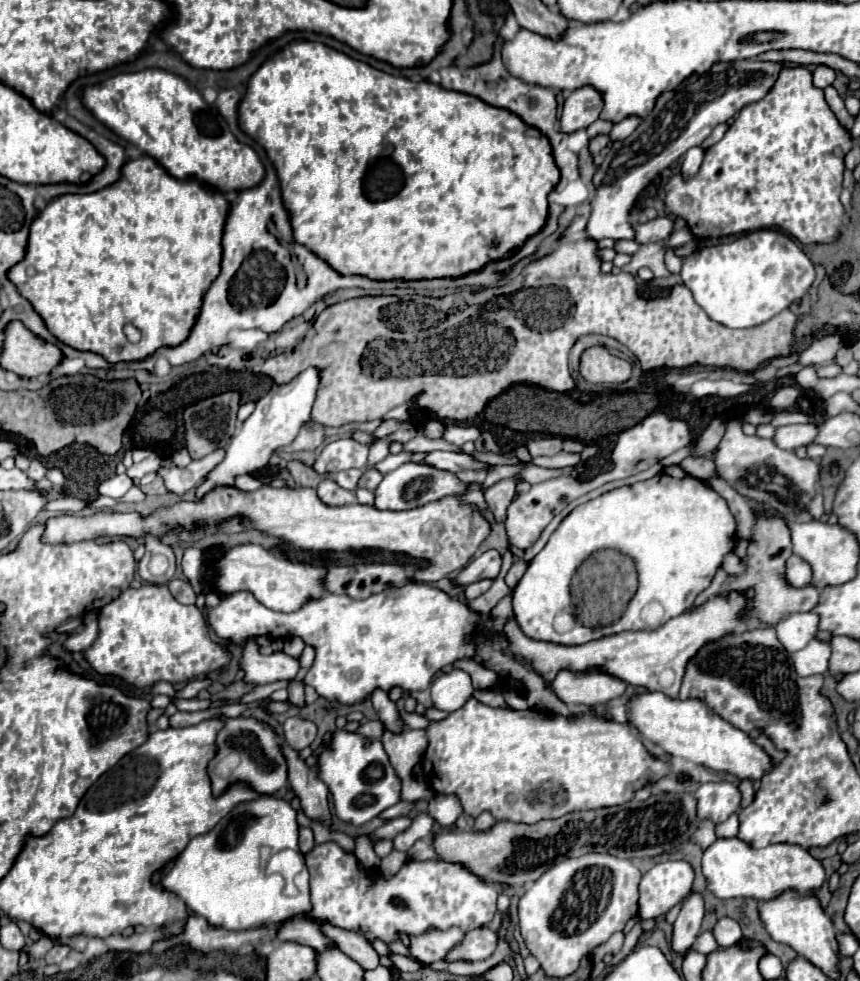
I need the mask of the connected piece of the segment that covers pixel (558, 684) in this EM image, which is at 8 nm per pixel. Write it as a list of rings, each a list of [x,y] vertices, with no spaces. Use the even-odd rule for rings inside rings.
[[[560,670],[554,680],[546,684],[564,704],[586,708],[604,704],[626,692],[626,682],[620,678],[610,678],[610,674],[602,674],[602,670],[582,670],[582,674]]]

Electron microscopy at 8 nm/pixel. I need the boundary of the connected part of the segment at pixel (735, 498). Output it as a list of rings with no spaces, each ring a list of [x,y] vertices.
[[[708,478],[704,479],[703,482],[726,500],[737,521],[736,537],[749,540],[752,537],[752,530],[754,530],[755,524],[751,502],[746,497],[738,494],[723,480]]]

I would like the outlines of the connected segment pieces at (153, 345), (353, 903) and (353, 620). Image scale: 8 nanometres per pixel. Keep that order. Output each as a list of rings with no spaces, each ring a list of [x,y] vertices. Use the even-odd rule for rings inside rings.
[[[140,156],[136,160],[126,160],[122,166],[122,174],[118,182],[92,192],[92,194],[62,194],[50,200],[44,210],[40,210],[34,216],[34,222],[30,224],[30,238],[26,244],[26,258],[18,264],[14,264],[8,270],[10,282],[16,286],[16,290],[34,306],[34,310],[40,314],[40,318],[46,322],[46,328],[64,344],[76,348],[76,350],[88,350],[104,356],[108,362],[122,362],[122,360],[144,360],[152,352],[156,352],[162,346],[176,346],[184,342],[196,322],[196,316],[202,306],[202,296],[208,290],[208,286],[214,282],[214,278],[220,274],[220,260],[222,260],[222,230],[224,220],[228,214],[228,200],[224,194],[212,186],[206,186],[198,180],[178,180],[170,176],[162,166],[156,164],[150,156]],[[124,324],[134,324],[140,328],[142,338],[138,344],[130,344],[122,332]]]
[[[324,842],[306,854],[306,866],[310,870],[310,894],[314,906],[310,916],[328,920],[344,930],[360,932],[366,938],[390,942],[398,940],[396,934],[410,936],[422,934],[428,928],[446,930],[450,926],[468,932],[486,926],[496,914],[496,888],[484,884],[460,864],[408,860],[394,878],[384,880],[378,870],[362,870],[354,854],[346,854],[336,842]]]
[[[424,582],[384,590],[382,594],[374,594],[366,600],[354,600],[344,594],[328,594],[328,598],[308,602],[306,606],[290,614],[268,610],[260,602],[256,602],[254,596],[226,596],[218,606],[208,608],[210,628],[228,646],[238,646],[248,638],[258,638],[260,634],[266,634],[272,640],[286,640],[294,636],[302,638],[304,644],[312,646],[316,652],[314,664],[306,674],[306,684],[312,686],[320,698],[338,706],[360,704],[368,696],[372,696],[376,688],[382,688],[386,694],[394,686],[402,692],[426,690],[432,678],[442,670],[442,666],[448,666],[458,658],[474,658],[476,662],[480,662],[472,638],[476,622],[486,624],[488,618],[470,612],[470,608],[464,602],[452,600],[446,592]]]

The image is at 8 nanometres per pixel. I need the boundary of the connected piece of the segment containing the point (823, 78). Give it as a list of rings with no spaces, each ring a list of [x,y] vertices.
[[[816,66],[816,70],[814,70],[814,86],[816,88],[830,86],[834,82],[834,78],[836,78],[834,70],[830,70],[828,66]]]

